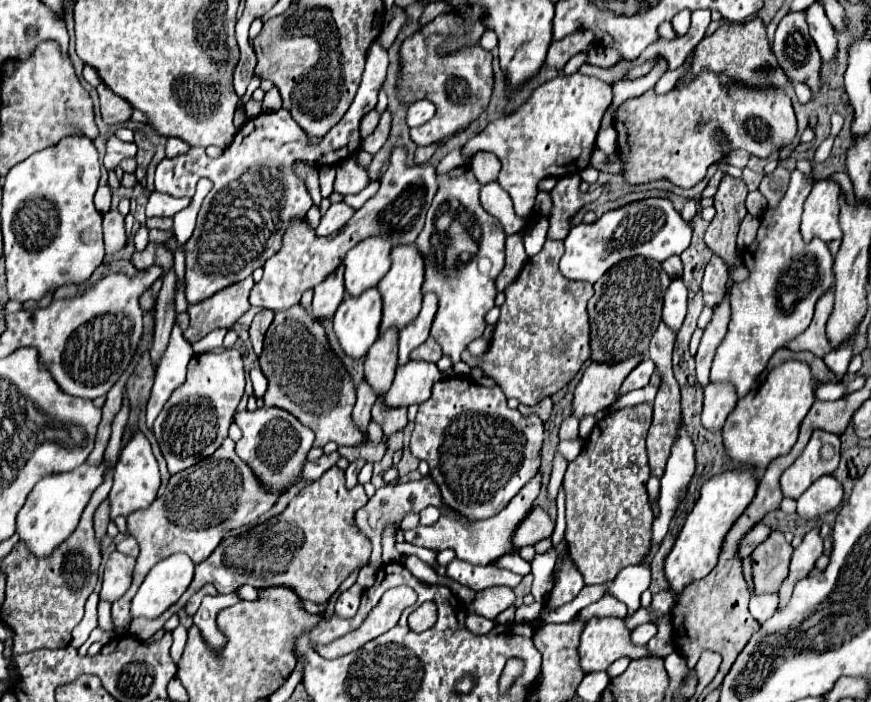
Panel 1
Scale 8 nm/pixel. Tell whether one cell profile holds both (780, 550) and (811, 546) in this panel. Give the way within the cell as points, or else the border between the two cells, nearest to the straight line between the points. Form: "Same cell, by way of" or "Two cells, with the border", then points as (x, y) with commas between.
Two cells, with the border (778, 593), (781, 584), (783, 583), (783, 580), (785, 580), (785, 578), (788, 576), (790, 559), (792, 558), (792, 553), (794, 552), (794, 550)

